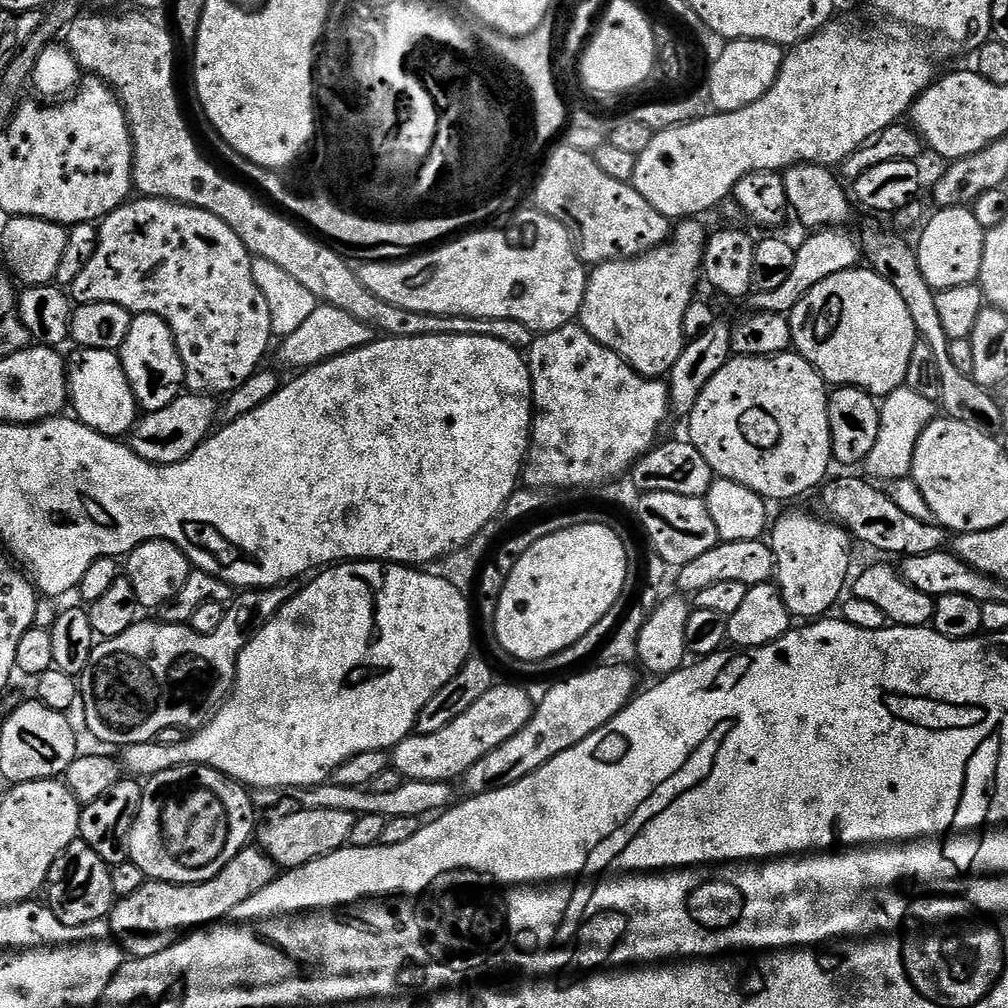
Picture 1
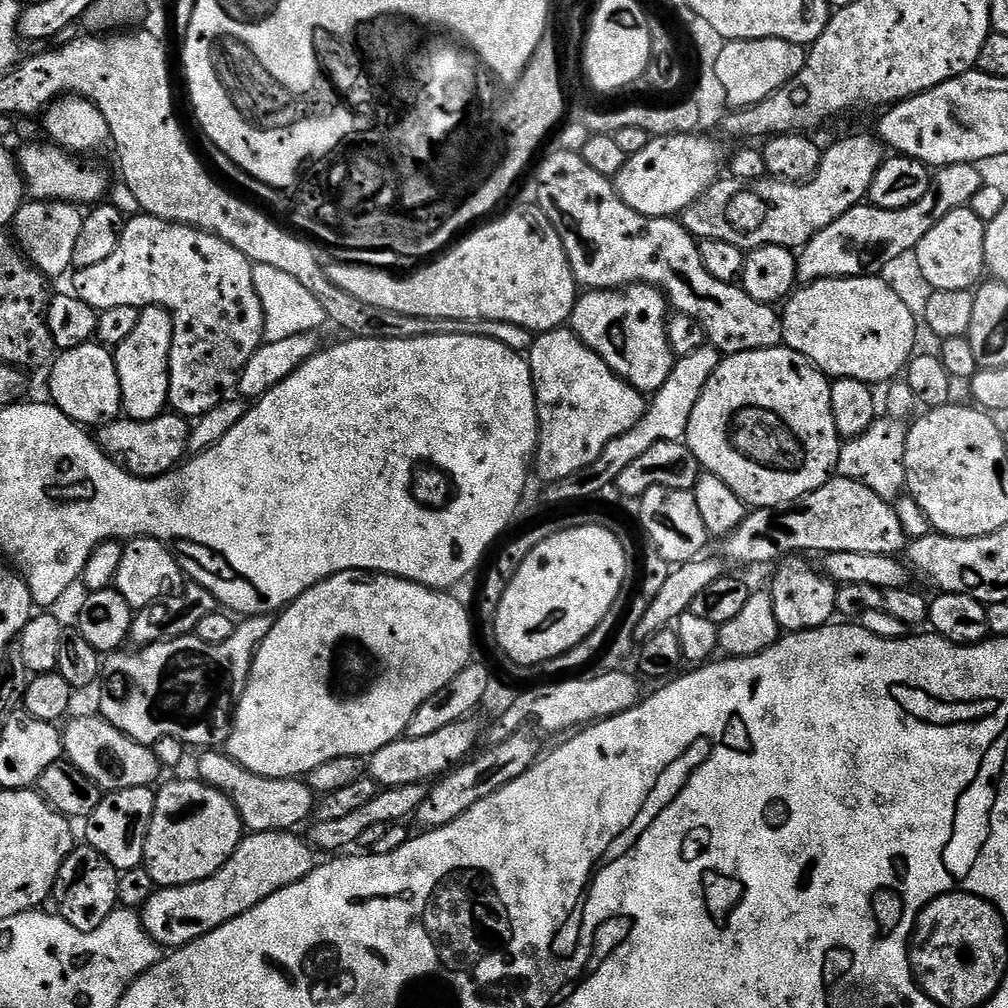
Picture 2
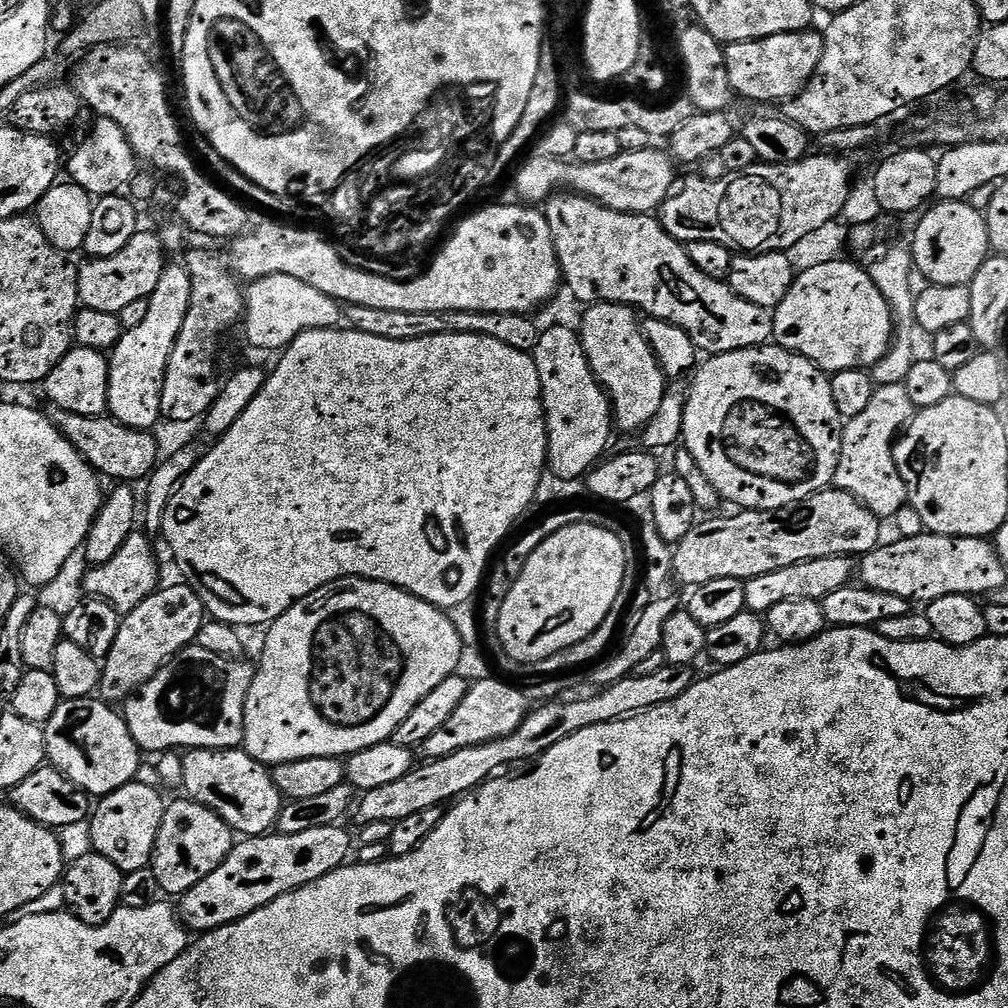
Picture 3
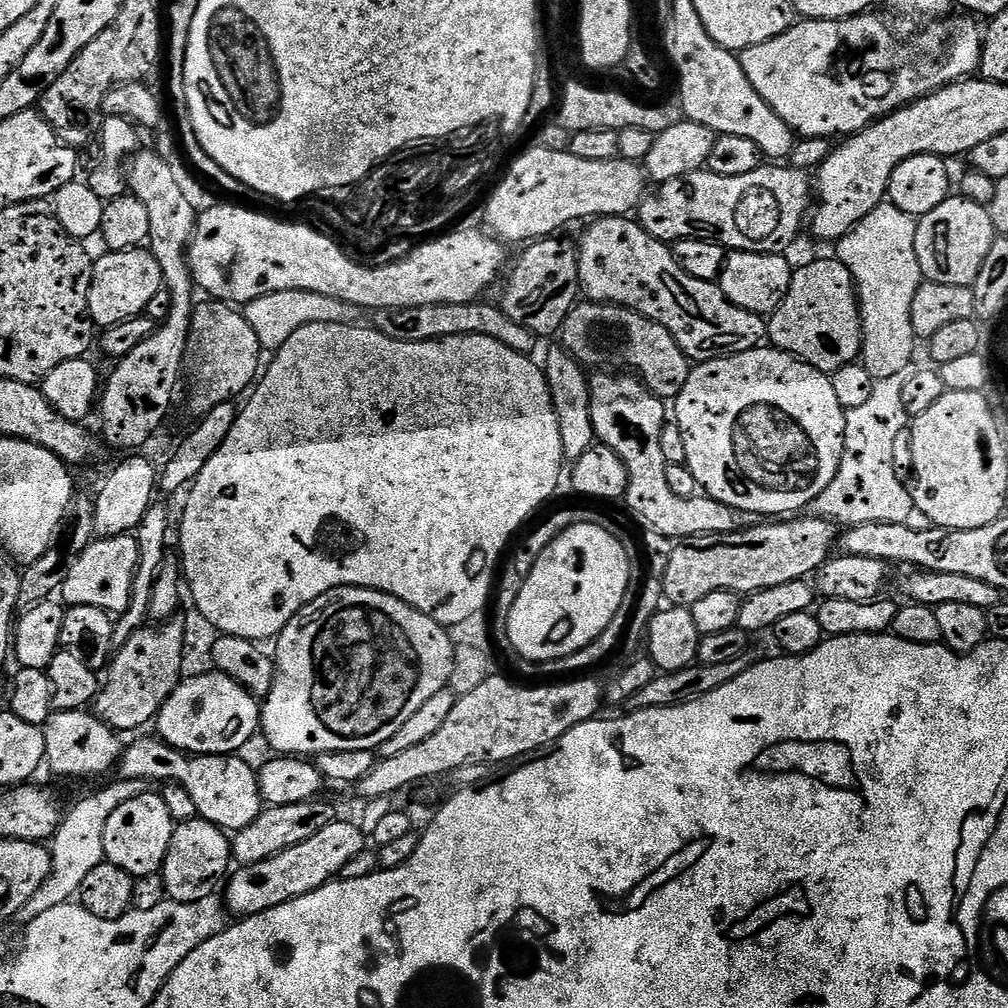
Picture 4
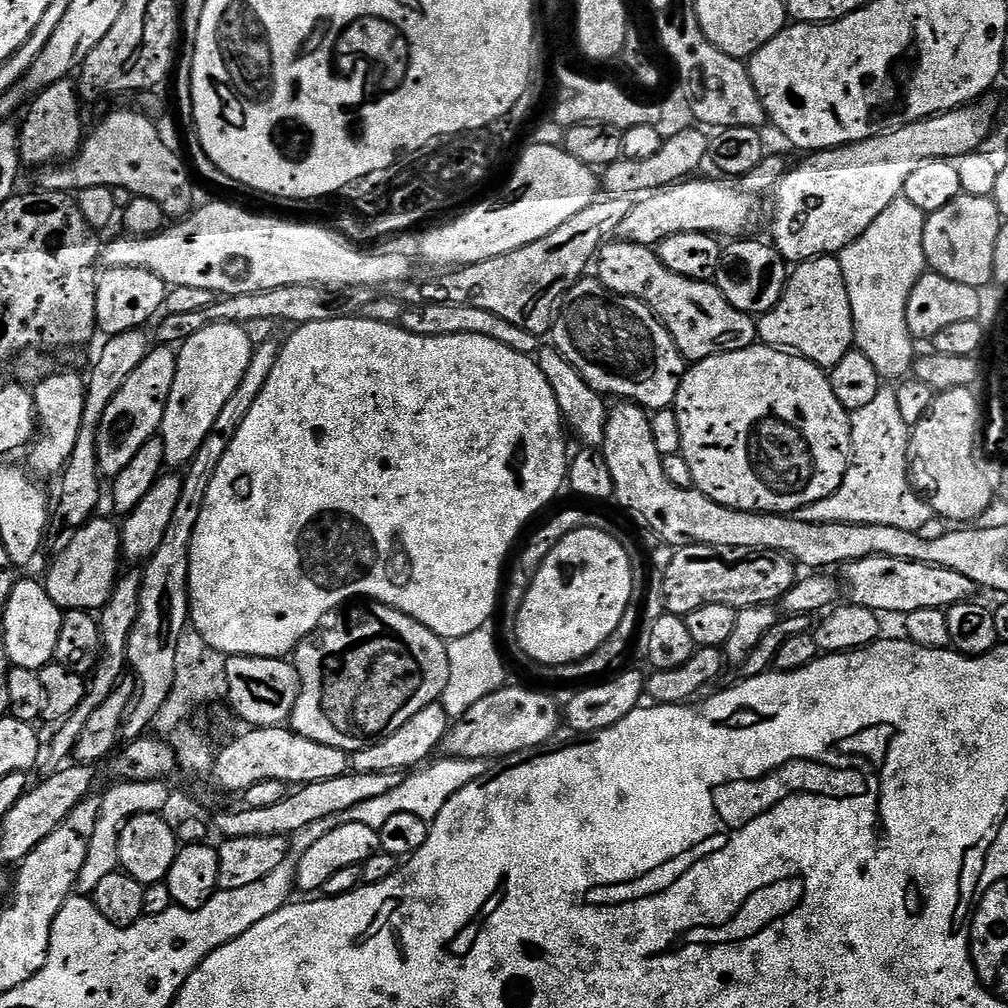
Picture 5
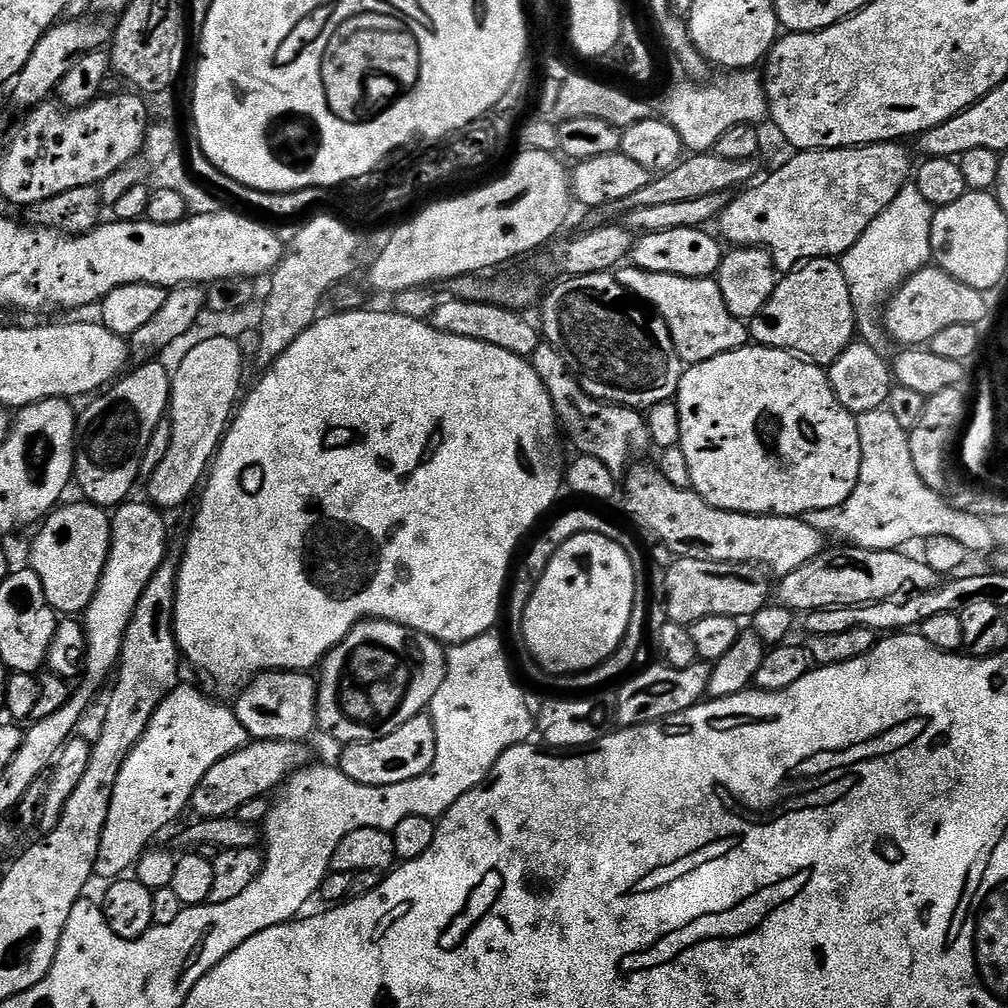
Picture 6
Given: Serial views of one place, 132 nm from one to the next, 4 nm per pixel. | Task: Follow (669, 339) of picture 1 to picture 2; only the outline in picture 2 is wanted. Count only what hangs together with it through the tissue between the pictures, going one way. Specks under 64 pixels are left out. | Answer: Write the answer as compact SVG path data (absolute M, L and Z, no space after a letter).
M629 284L623 290L588 290L577 295L571 331L610 366L610 370L640 392L657 392L670 378L674 363L668 340L670 305L663 292L651 284Z

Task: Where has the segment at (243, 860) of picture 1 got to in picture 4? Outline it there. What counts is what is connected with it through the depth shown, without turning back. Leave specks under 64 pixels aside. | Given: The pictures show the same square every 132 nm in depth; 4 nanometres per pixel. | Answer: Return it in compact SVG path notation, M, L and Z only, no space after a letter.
M337 818L333 824L326 826L326 830L318 830L314 838L306 838L306 842L290 846L290 850L282 850L282 854L274 854L274 858L266 858L266 862L237 867L227 881L227 911L231 915L233 912L236 918L257 916L260 912L282 906L302 894L310 894L329 880L337 879L343 867L365 848L365 829L363 832L358 825L347 824L344 818Z

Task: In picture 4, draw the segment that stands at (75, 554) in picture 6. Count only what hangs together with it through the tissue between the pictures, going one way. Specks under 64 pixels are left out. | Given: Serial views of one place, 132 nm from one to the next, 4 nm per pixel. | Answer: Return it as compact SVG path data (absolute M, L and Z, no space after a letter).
M135 535L106 536L92 544L70 566L62 589L63 603L68 606L98 606L103 612L119 614L130 606L132 583L138 570L138 542Z

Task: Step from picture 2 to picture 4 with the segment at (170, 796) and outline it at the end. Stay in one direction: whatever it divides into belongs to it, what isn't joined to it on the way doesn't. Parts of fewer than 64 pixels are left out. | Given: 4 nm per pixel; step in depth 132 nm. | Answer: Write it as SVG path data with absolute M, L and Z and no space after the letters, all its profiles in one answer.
M199 818L177 823L172 829L170 850L166 850L162 869L168 899L179 904L205 900L217 891L215 888L219 886L220 879L222 884L233 864L232 842L224 829L214 826L209 820Z

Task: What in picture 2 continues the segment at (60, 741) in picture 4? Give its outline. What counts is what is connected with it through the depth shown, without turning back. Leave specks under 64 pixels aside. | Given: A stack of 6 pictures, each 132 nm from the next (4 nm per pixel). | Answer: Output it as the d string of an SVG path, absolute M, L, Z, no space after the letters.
M99 714L74 716L62 728L63 755L105 793L147 788L161 779L160 763L149 745L130 739L126 734L122 734L122 730L110 726L110 722L106 722Z

